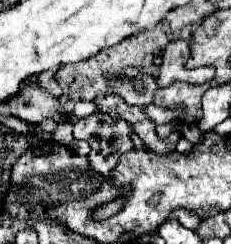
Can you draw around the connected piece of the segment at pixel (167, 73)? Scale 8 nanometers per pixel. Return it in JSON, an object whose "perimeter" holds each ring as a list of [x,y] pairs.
{"perimeter":[[[174,40],[162,50],[162,64],[160,72],[156,76],[156,82],[160,86],[168,86],[172,82],[204,82],[212,78],[212,68],[196,68],[196,70],[184,70],[184,60],[188,58],[188,42],[186,40]]]}

